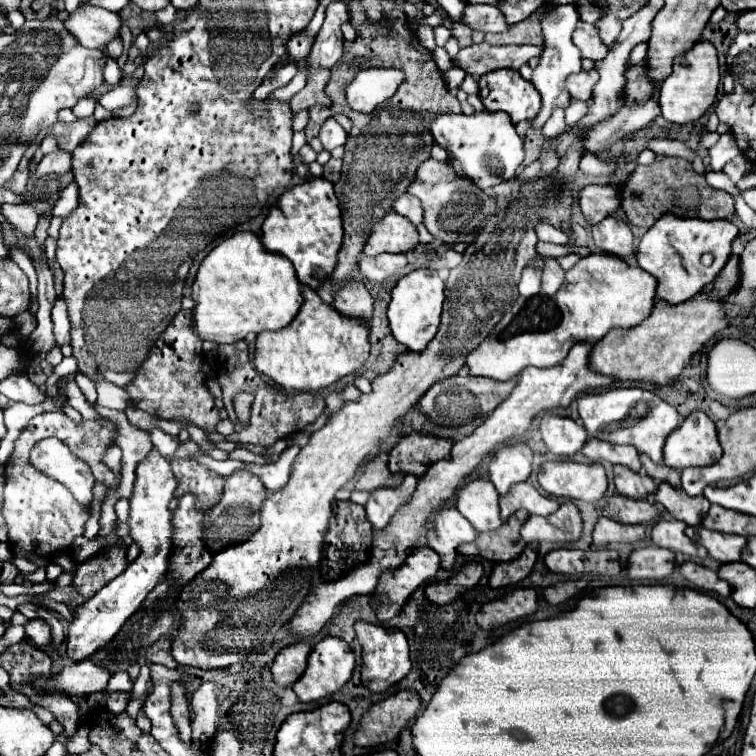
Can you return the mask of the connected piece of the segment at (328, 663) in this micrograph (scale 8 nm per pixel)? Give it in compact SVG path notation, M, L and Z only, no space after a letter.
M326 636L310 652L308 666L306 666L304 674L292 684L292 690L296 692L300 702L318 702L318 700L330 696L330 694L338 692L340 688L344 688L344 684L352 678L352 670L354 670L354 652L352 652L352 648L340 638Z

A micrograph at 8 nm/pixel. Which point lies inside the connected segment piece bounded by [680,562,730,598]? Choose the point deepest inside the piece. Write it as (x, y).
(697, 575)

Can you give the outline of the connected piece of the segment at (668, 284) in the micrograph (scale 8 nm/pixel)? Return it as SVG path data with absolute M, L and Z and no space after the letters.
M664 214L642 236L636 258L640 268L644 268L658 280L656 298L668 304L682 304L714 282L716 274L724 268L732 252L732 240L736 236L738 228L730 220L708 222L698 218L678 218L672 214Z

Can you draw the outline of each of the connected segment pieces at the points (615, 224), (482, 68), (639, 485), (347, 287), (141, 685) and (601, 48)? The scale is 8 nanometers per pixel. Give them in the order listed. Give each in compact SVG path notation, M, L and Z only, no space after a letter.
M614 216L604 218L592 226L592 238L596 248L602 252L614 254L622 260L634 256L634 236L624 220L618 220Z
M488 42L466 46L458 52L456 64L476 78L500 70L520 70L532 56L540 56L540 48L536 46L492 46Z
M614 466L614 484L622 496L632 500L646 500L646 496L654 494L658 488L658 484L652 478L632 472L624 466Z
M348 280L344 282L336 296L332 306L346 318L352 320L364 320L366 324L372 322L372 296L368 294L366 286L362 280Z
M147 665L141 666L139 675L133 685L134 689L132 690L130 701L140 697L145 692L149 677L149 667Z
M580 22L574 30L572 42L582 50L582 58L590 58L590 60L600 60L608 54L608 48L604 46L604 42L598 36L598 30L594 24L588 22Z

